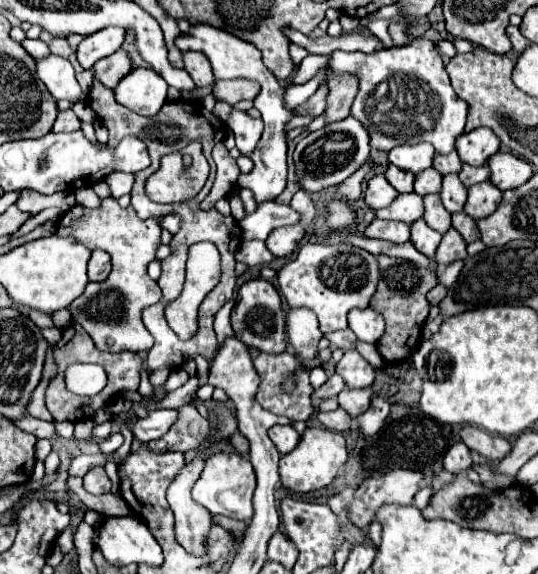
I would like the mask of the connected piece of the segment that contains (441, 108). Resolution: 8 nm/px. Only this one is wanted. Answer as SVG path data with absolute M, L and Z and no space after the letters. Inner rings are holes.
M418 37L410 45L370 54L336 50L330 55L328 68L320 70L309 82L285 90L284 106L295 109L305 103L317 91L321 81L337 72L354 73L360 77L360 91L352 105L352 117L368 129L370 145L374 149L390 151L396 145L428 141L434 145L436 153L454 151L454 141L464 131L468 105L454 93L442 57L432 41ZM386 93L396 93L396 99Z

